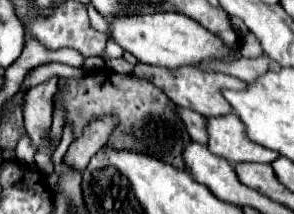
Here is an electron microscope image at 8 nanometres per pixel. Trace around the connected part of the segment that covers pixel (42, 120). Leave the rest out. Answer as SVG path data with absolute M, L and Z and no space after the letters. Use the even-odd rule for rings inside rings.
M50 78L44 84L38 84L30 88L24 96L24 126L26 132L32 138L32 144L36 148L46 146L46 130L52 124L52 106L54 106L54 94L58 92L58 78Z

